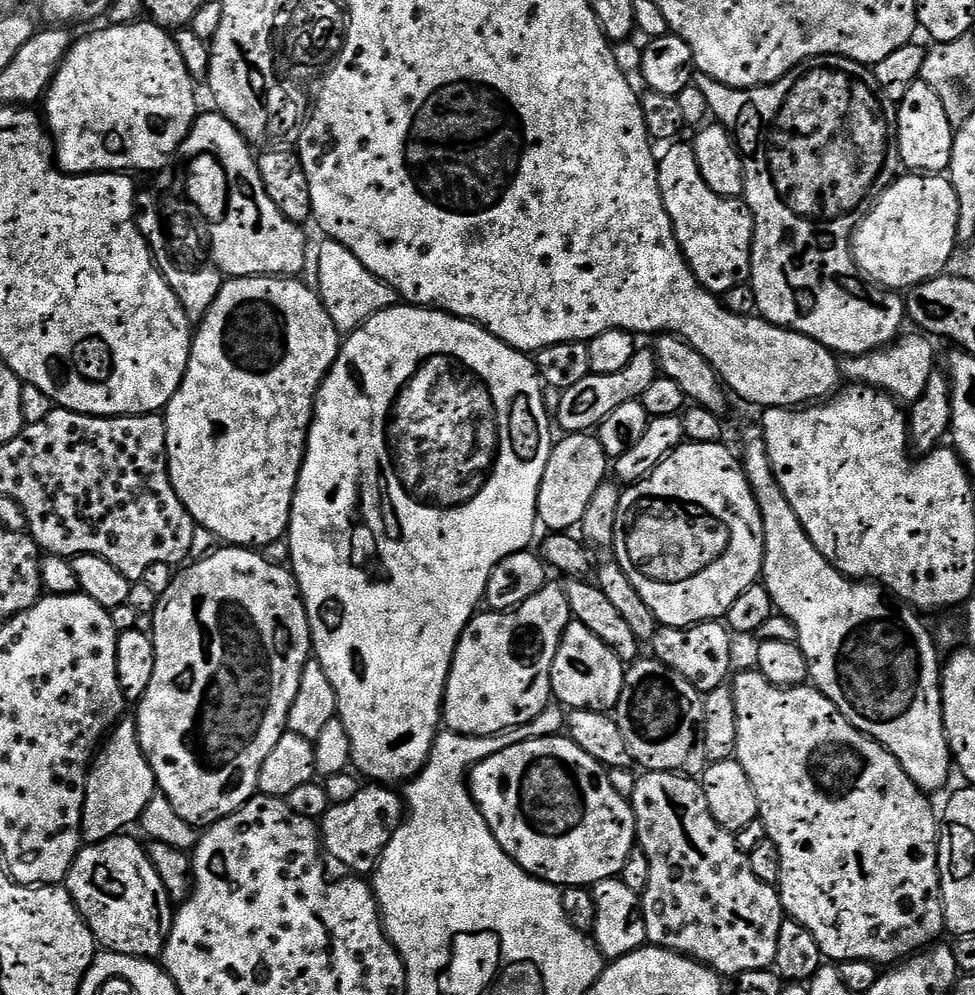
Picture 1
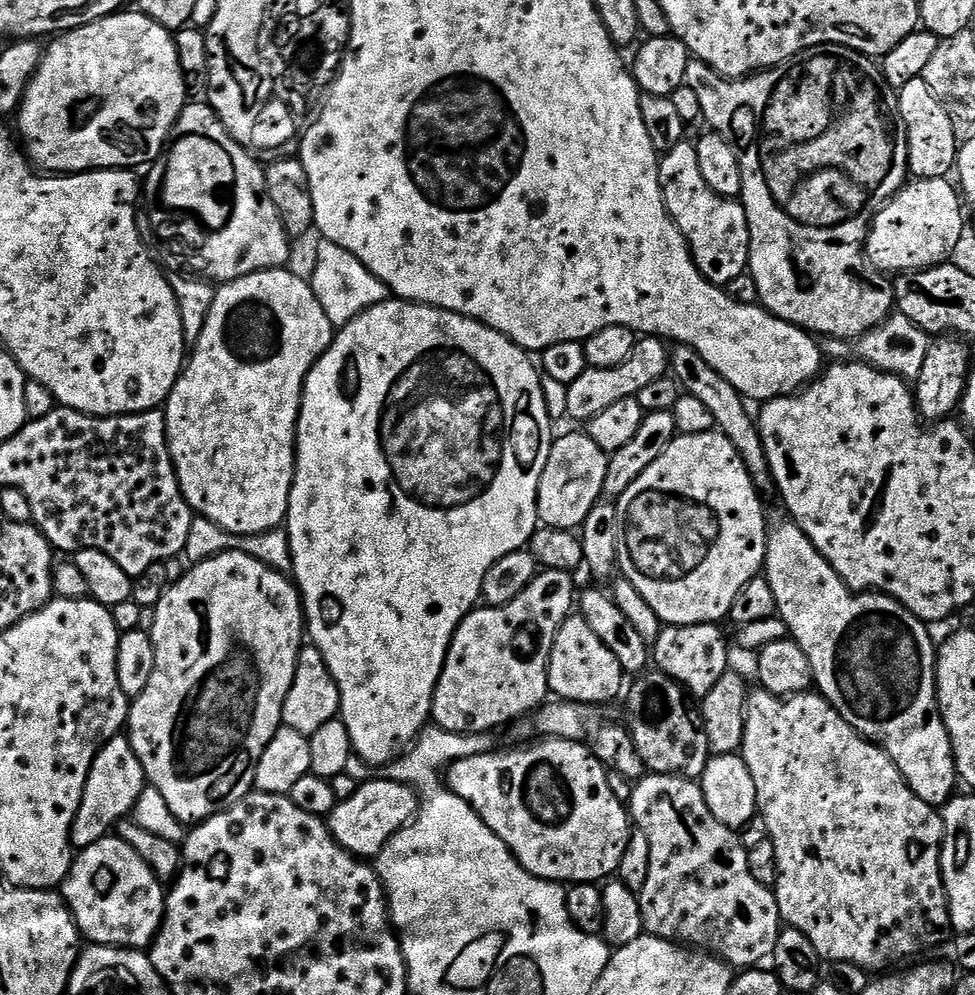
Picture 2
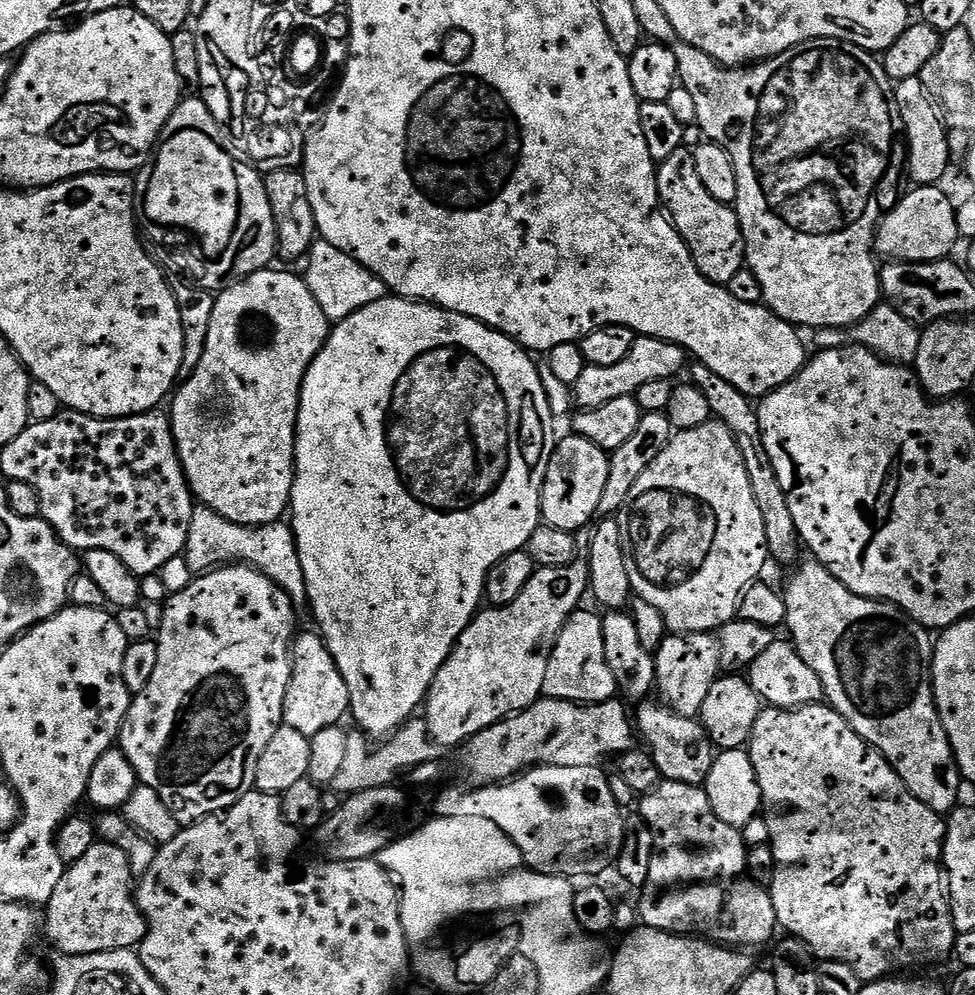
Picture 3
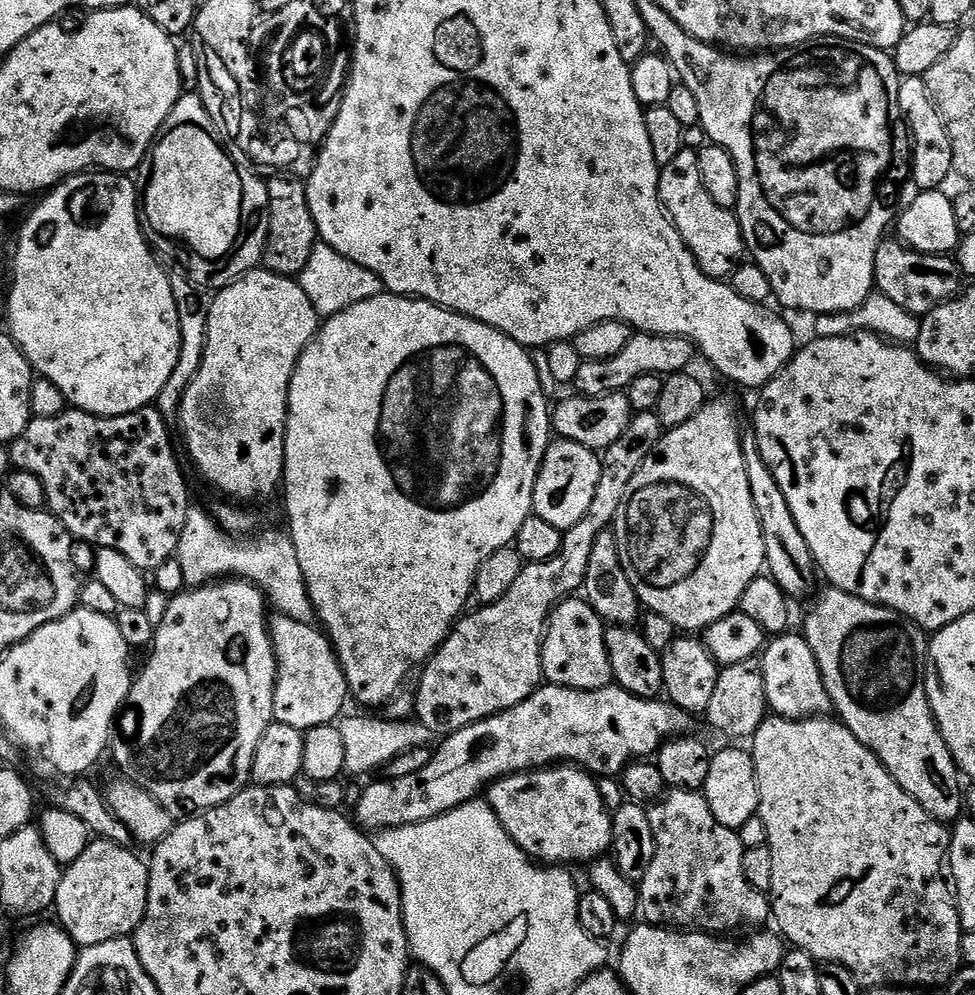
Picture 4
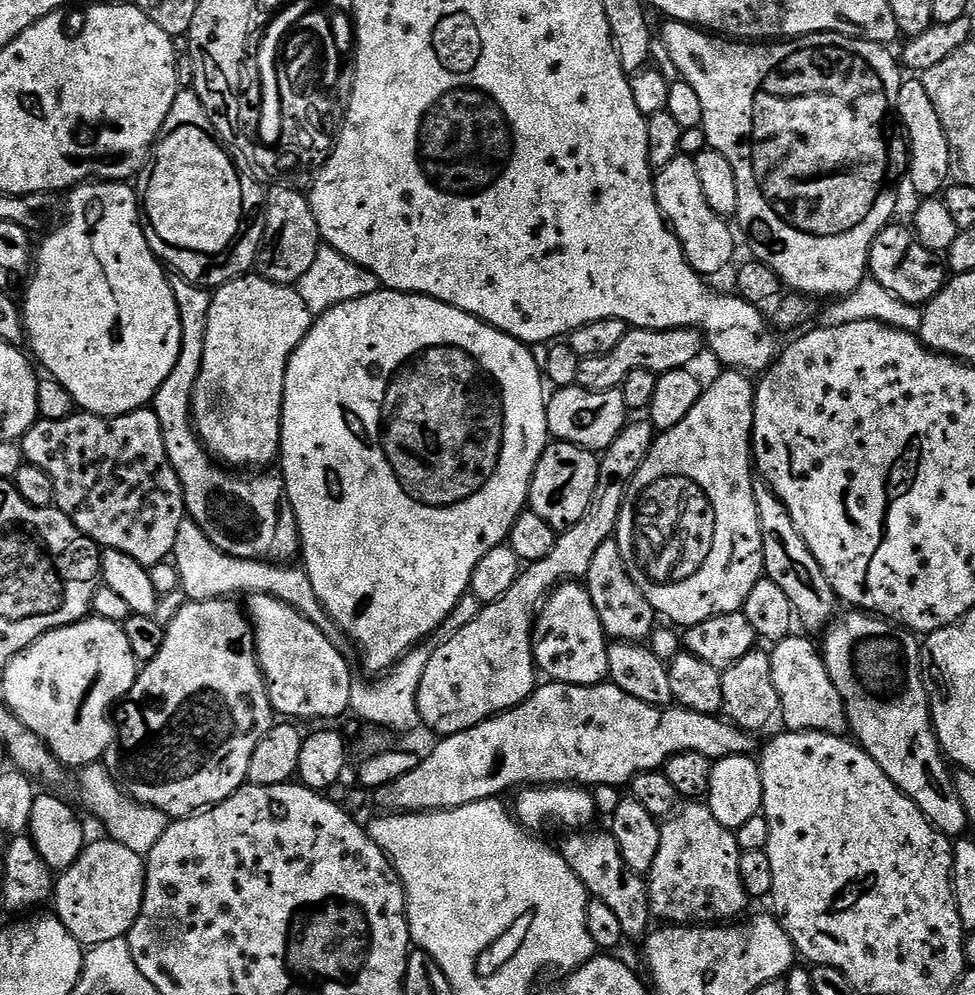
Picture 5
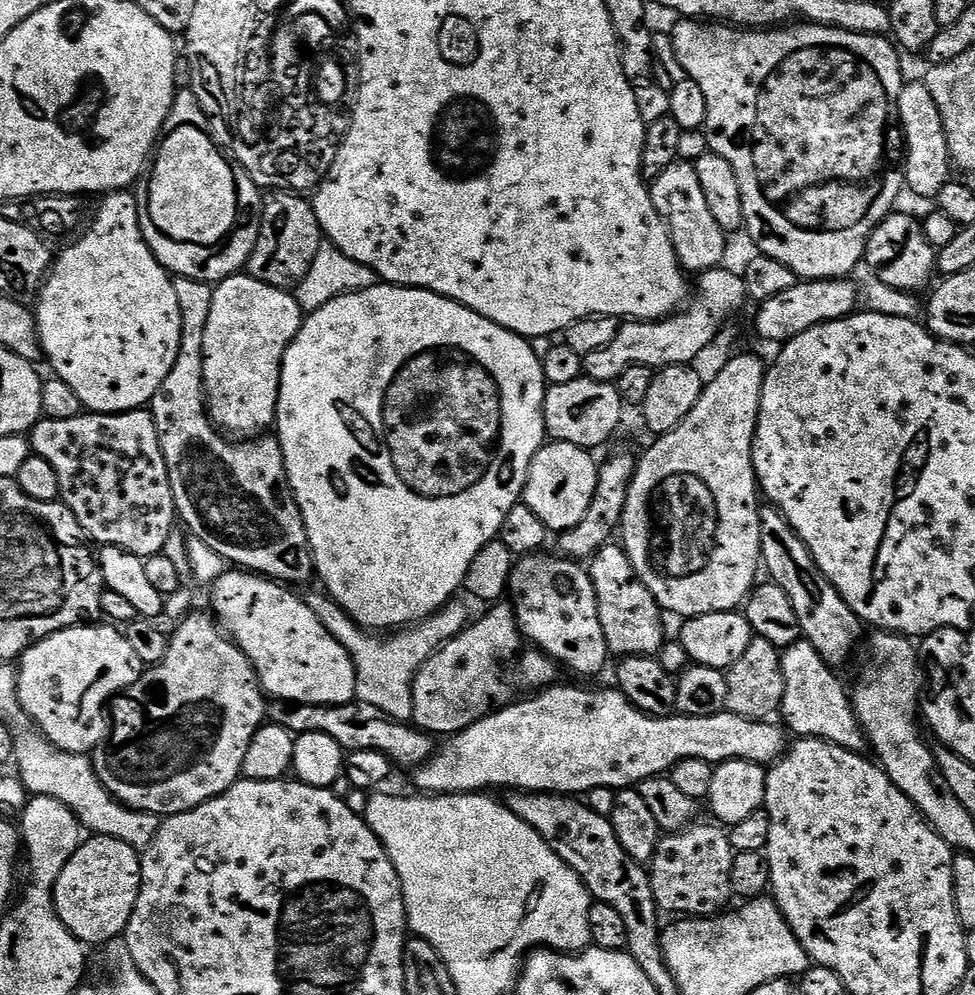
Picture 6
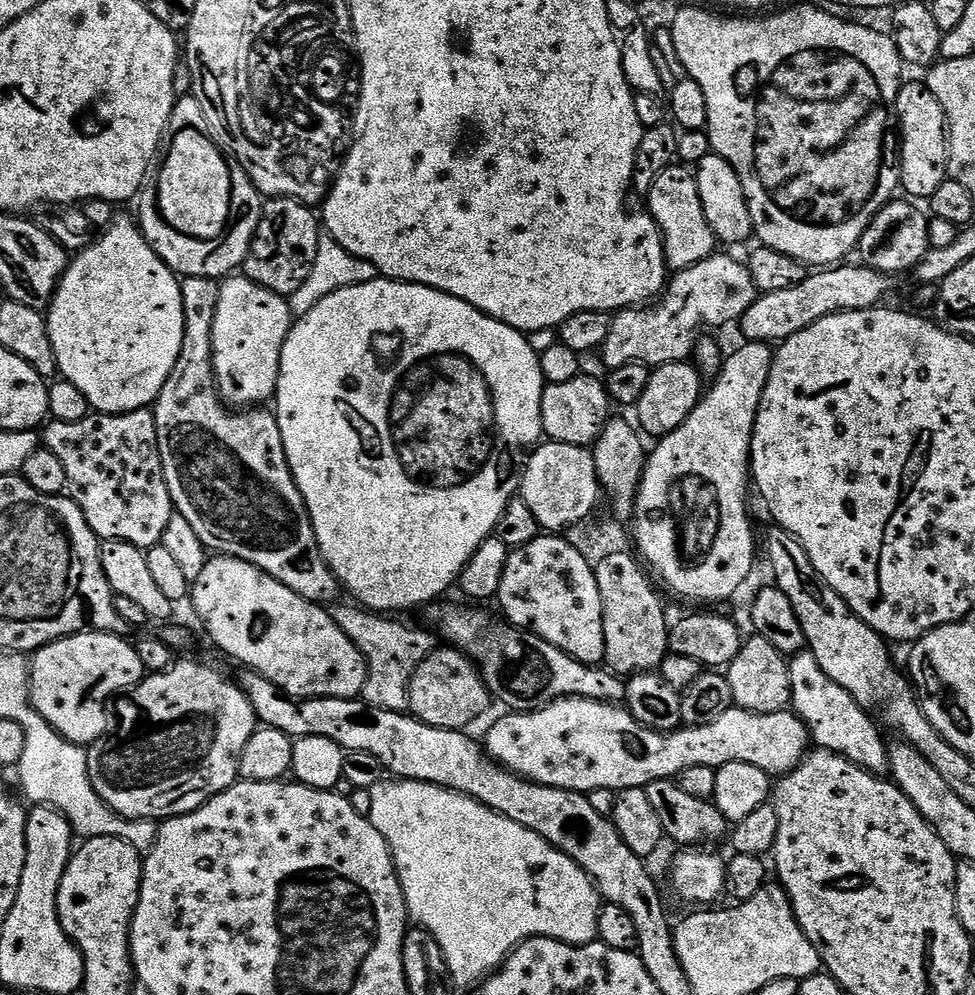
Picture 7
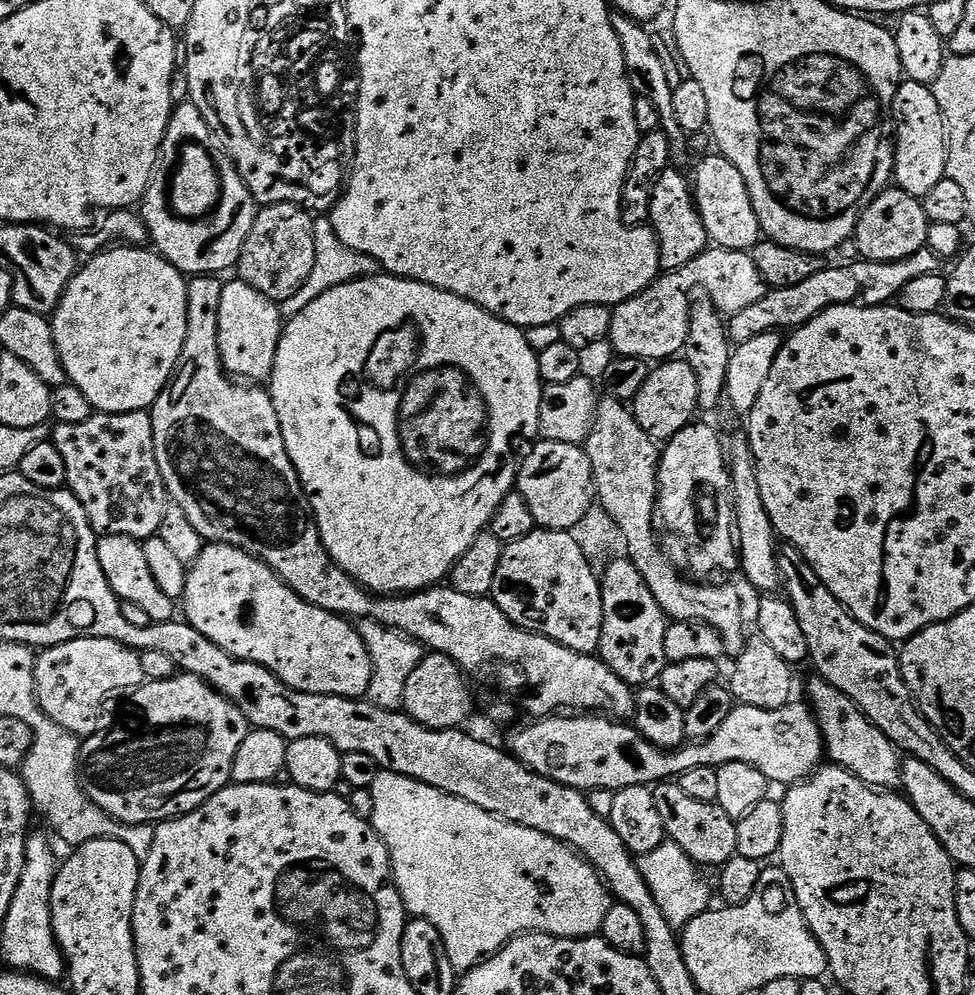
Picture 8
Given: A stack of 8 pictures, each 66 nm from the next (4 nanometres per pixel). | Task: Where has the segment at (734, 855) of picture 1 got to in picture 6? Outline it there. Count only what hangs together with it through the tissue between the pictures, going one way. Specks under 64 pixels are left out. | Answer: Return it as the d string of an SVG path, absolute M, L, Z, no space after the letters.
M693 823L683 832L665 835L659 846L656 847L656 854L650 861L650 875L656 905L660 908L661 913L673 912L673 917L676 918L707 918L721 915L731 905L728 903L733 903L730 866L734 853L728 841L728 833L715 823L712 823L713 825L700 823Z

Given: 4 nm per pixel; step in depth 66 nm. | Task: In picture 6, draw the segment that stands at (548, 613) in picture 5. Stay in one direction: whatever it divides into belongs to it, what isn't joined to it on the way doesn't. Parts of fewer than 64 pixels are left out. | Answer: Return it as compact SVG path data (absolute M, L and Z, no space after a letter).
M533 554L517 559L512 569L508 587L511 603L516 610L516 620L520 624L520 635L527 643L528 640L532 643L529 645L556 661L561 669L569 668L580 676L596 676L607 666L610 653L606 646L606 634L602 634L602 622L598 618L598 602L589 569L583 563L560 554L544 555Z

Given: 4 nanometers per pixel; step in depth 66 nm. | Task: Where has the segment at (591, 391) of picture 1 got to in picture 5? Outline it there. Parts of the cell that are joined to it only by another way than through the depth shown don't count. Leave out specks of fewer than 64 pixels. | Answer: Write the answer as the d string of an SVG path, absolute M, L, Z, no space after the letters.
M632 328L626 334L626 338L618 342L618 347L610 350L610 354L593 360L581 360L576 384L586 390L619 389L630 370L650 370L659 374L679 368L691 369L692 363L705 348L706 341L703 335L694 328L675 328L665 332L655 332L649 328Z

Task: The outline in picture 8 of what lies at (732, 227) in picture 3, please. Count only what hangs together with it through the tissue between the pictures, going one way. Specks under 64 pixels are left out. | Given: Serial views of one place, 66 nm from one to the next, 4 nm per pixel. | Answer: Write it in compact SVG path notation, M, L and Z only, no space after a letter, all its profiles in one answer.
M669 166L656 177L652 183L650 198L650 214L648 224L656 233L656 241L660 247L660 267L665 272L673 272L686 262L694 262L698 254L709 247L706 226L702 222L700 212L696 209L696 194L693 185L679 172L679 167Z

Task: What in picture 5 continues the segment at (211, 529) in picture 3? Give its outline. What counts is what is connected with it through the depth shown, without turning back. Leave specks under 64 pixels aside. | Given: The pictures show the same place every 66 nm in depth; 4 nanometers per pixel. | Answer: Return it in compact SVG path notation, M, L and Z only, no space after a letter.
M187 518L178 526L178 538L174 542L171 559L180 575L180 592L188 595L185 597L189 601L211 600L214 594L266 592L286 602L286 606L298 610L298 614L314 622L314 626L318 626L318 630L322 630L322 634L326 634L326 638L330 638L330 642L336 648L344 650L349 647L350 641L344 635L344 631L334 622L334 618L330 618L330 614L326 614L322 602L318 602L318 594L314 594L314 586L310 586L310 578L303 567L228 556L222 550L218 550L218 546L214 546L210 538L206 538L206 534L194 521Z

